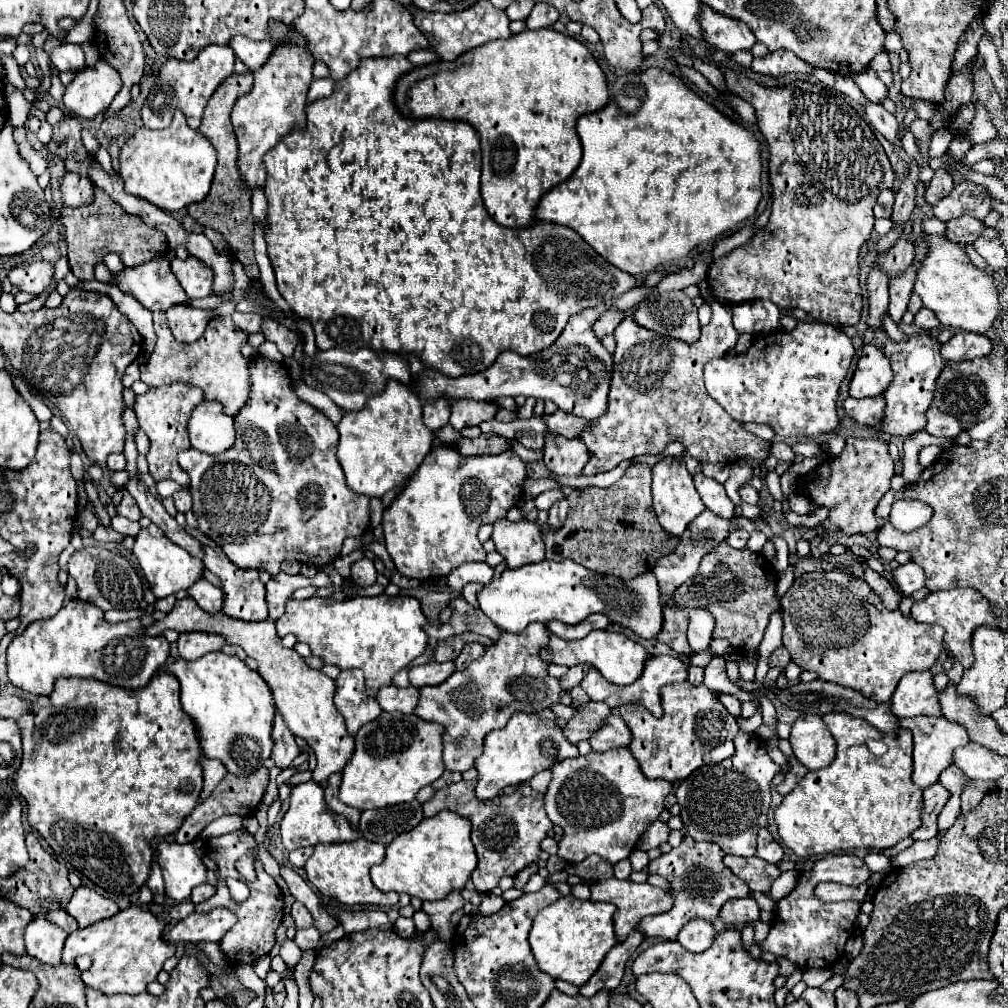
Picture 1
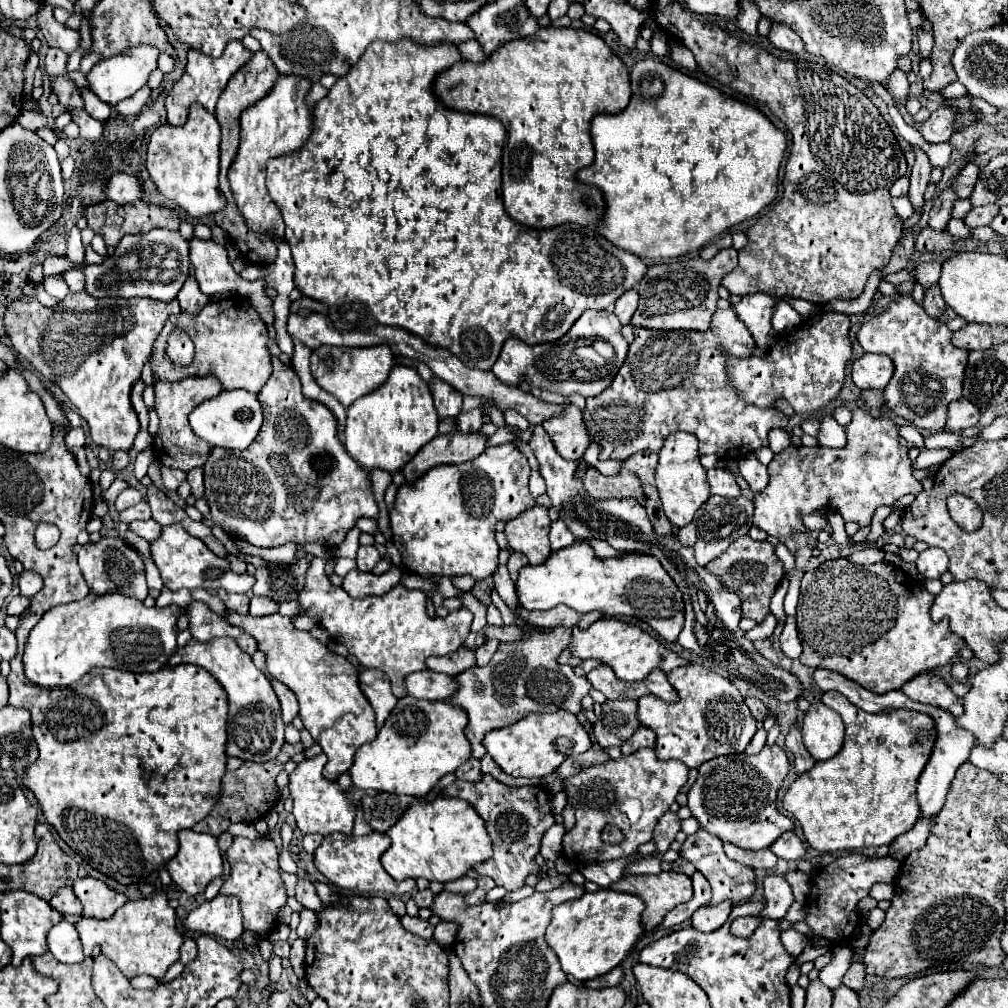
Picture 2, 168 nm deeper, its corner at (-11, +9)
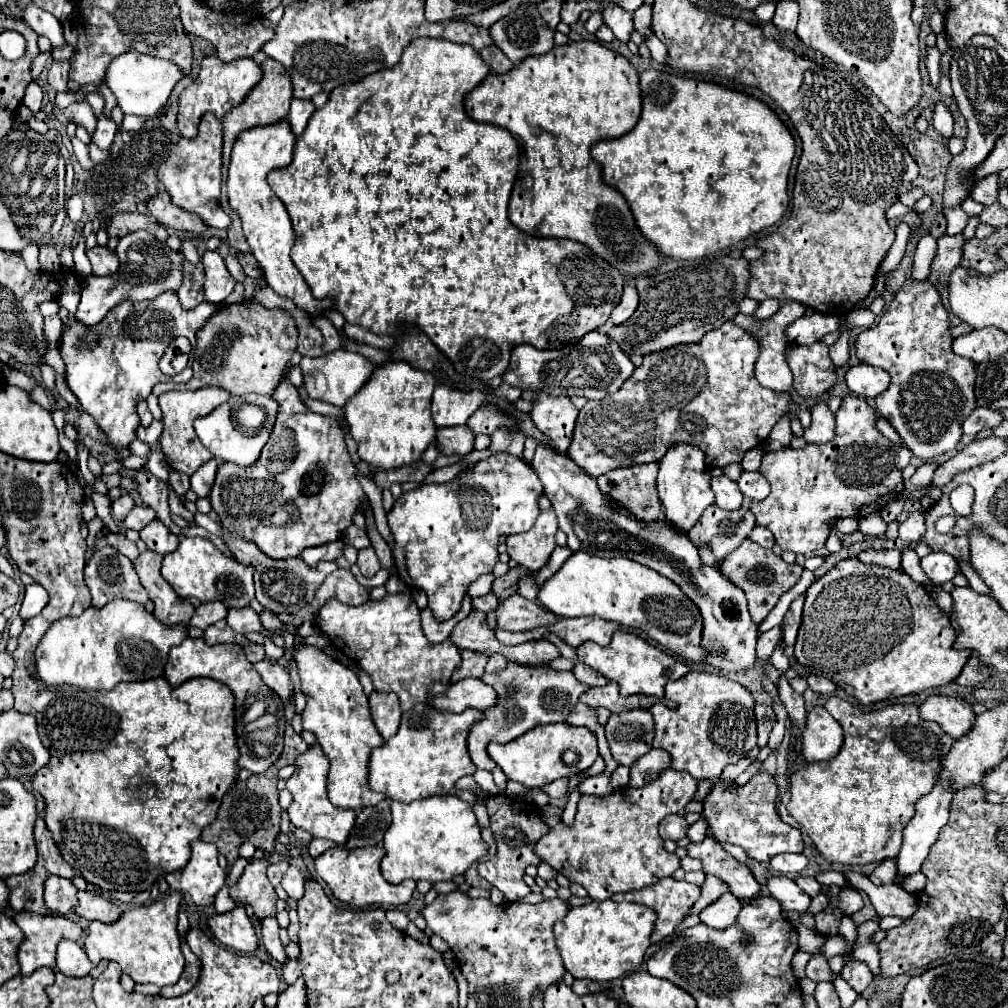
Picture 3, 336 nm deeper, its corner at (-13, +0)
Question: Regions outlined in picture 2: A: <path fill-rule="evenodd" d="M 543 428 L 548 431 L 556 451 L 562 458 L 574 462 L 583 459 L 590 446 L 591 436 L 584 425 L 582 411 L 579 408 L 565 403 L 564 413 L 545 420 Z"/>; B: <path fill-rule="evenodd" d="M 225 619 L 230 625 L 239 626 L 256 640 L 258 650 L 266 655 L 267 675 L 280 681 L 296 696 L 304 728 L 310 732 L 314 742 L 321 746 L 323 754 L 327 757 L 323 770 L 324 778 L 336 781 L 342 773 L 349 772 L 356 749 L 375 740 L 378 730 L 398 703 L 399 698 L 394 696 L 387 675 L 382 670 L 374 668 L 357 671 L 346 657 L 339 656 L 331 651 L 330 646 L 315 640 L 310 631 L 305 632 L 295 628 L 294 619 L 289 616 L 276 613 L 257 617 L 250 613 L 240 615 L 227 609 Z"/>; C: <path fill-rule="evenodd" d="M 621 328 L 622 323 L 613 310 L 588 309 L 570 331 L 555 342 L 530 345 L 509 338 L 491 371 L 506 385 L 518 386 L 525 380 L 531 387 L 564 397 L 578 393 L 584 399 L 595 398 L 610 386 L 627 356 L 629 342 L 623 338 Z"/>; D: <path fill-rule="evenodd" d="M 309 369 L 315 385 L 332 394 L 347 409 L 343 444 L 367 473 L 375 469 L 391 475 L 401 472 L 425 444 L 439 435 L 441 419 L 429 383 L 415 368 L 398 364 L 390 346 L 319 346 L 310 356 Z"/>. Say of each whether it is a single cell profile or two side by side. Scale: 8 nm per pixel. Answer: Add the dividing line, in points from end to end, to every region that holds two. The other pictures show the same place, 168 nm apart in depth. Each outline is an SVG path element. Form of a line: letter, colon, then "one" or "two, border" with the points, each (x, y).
A: one
B: two, border (359, 671), (357, 675), (358, 689), (371, 706), (374, 712), (374, 723), (378, 729)
C: one
D: two, border (397, 363), (379, 386), (358, 397), (346, 408)

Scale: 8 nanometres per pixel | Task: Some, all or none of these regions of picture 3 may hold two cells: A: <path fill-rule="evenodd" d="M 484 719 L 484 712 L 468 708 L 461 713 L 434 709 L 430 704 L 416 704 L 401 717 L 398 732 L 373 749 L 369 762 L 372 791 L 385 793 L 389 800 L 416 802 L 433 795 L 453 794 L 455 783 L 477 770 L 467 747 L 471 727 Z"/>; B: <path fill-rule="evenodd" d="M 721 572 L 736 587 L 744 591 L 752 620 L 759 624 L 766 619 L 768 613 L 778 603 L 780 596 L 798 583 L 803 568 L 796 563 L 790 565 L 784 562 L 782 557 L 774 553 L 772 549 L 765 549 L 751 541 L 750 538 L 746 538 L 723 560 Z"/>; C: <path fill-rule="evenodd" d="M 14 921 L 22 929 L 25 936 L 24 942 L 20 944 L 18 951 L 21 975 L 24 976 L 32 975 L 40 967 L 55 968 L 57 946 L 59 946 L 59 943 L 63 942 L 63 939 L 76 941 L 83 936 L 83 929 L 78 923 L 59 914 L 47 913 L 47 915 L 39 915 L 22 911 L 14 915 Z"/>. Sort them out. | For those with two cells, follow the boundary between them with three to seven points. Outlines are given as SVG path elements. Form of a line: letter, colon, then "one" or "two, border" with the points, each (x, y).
A: one
B: one
C: one

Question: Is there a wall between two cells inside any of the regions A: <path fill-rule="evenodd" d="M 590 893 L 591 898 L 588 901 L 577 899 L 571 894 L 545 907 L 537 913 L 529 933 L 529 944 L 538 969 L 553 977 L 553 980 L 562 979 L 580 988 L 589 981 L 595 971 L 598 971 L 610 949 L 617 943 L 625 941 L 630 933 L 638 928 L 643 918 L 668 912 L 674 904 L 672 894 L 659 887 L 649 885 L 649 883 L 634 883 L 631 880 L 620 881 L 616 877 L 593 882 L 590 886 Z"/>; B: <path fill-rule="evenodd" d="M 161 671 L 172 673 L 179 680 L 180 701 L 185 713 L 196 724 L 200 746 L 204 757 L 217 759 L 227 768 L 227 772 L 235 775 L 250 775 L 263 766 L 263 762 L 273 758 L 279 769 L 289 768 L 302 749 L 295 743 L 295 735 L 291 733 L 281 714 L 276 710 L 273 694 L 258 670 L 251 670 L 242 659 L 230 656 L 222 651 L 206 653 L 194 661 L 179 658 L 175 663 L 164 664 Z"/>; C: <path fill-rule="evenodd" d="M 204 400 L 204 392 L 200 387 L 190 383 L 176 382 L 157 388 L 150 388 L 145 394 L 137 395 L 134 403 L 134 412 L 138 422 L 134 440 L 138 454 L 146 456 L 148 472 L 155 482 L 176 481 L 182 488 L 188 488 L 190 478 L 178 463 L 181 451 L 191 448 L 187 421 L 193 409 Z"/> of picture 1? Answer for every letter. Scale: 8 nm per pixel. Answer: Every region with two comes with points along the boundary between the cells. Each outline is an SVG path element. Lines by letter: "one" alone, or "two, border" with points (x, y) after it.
A: two, border (590, 900), (611, 902), (615, 906), (612, 917), (613, 927), (615, 936), (620, 941)
B: two, border (277, 711), (274, 714), (271, 727), (271, 739), (273, 741), (271, 757)
C: two, border (138, 428), (144, 432), (149, 442), (146, 455)

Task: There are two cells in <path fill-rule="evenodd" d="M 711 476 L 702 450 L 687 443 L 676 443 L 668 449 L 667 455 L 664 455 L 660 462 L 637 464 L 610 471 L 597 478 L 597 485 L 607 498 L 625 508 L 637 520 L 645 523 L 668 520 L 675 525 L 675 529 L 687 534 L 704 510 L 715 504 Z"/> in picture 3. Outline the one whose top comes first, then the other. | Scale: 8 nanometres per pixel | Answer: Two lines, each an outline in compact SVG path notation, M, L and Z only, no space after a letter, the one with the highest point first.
M676 443L670 447L667 455L659 462L656 486L663 507L664 520L668 520L675 529L687 534L697 523L704 510L715 504L715 494L711 488L711 471L706 466L702 450L687 443Z
M659 462L632 465L605 473L597 478L600 491L615 501L616 505L625 508L637 520L645 523L664 519L659 493L656 486L656 476L659 471Z

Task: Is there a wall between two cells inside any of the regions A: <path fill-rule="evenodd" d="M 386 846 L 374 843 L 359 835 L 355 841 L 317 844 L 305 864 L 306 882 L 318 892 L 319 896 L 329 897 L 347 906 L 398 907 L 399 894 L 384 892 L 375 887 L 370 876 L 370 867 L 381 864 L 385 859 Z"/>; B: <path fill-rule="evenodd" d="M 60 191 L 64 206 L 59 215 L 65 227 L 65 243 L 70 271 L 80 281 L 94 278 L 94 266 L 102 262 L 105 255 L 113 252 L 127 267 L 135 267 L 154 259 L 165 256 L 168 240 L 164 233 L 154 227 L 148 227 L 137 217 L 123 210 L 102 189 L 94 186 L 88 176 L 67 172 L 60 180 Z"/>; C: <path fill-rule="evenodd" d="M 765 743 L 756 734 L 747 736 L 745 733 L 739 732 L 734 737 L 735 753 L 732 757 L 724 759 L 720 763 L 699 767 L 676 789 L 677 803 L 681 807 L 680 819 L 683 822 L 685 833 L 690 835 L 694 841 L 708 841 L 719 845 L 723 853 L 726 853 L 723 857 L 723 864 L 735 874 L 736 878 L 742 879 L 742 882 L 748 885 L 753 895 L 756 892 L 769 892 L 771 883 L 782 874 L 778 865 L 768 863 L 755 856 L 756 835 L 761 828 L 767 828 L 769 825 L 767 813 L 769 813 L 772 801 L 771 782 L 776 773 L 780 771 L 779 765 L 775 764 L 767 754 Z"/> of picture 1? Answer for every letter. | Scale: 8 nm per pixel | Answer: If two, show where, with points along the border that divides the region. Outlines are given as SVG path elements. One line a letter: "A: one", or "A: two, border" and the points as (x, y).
A: one
B: two, border (94, 186), (93, 201), (83, 206), (65, 207)
C: two, border (726, 854), (740, 856), (754, 856)

